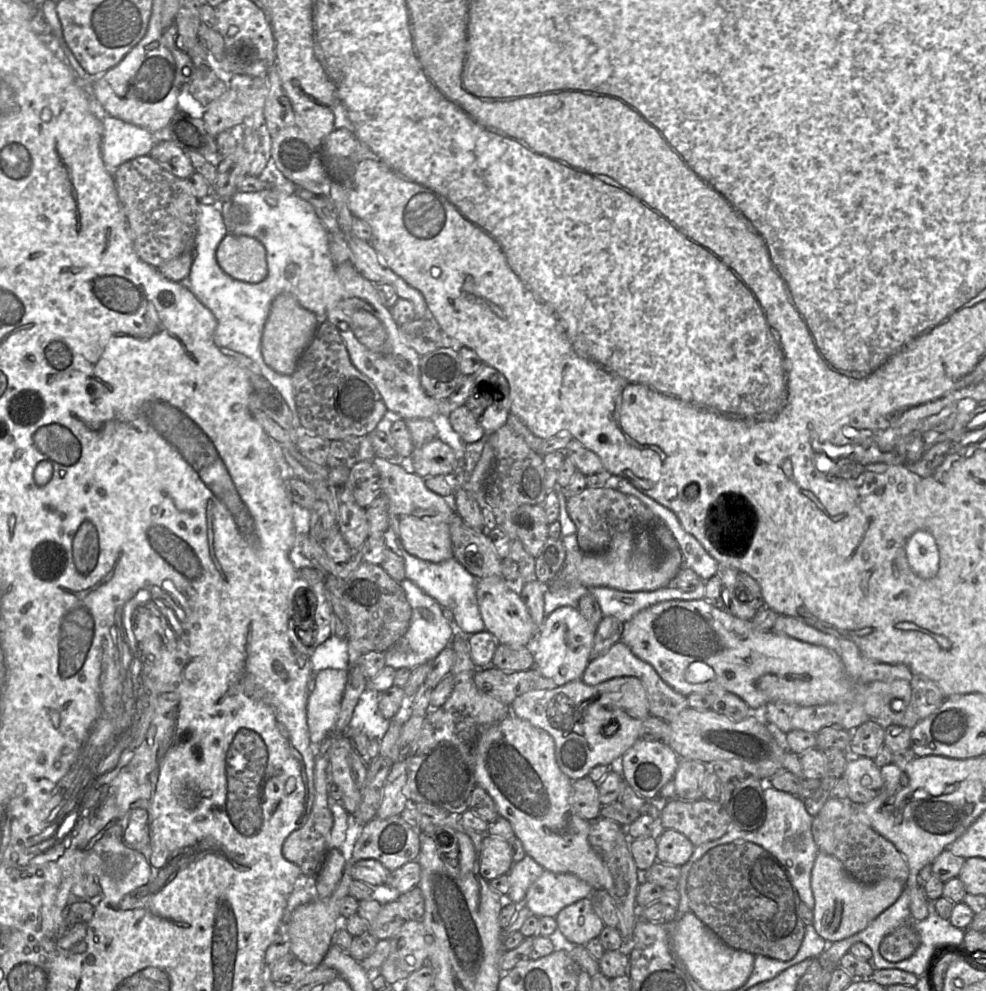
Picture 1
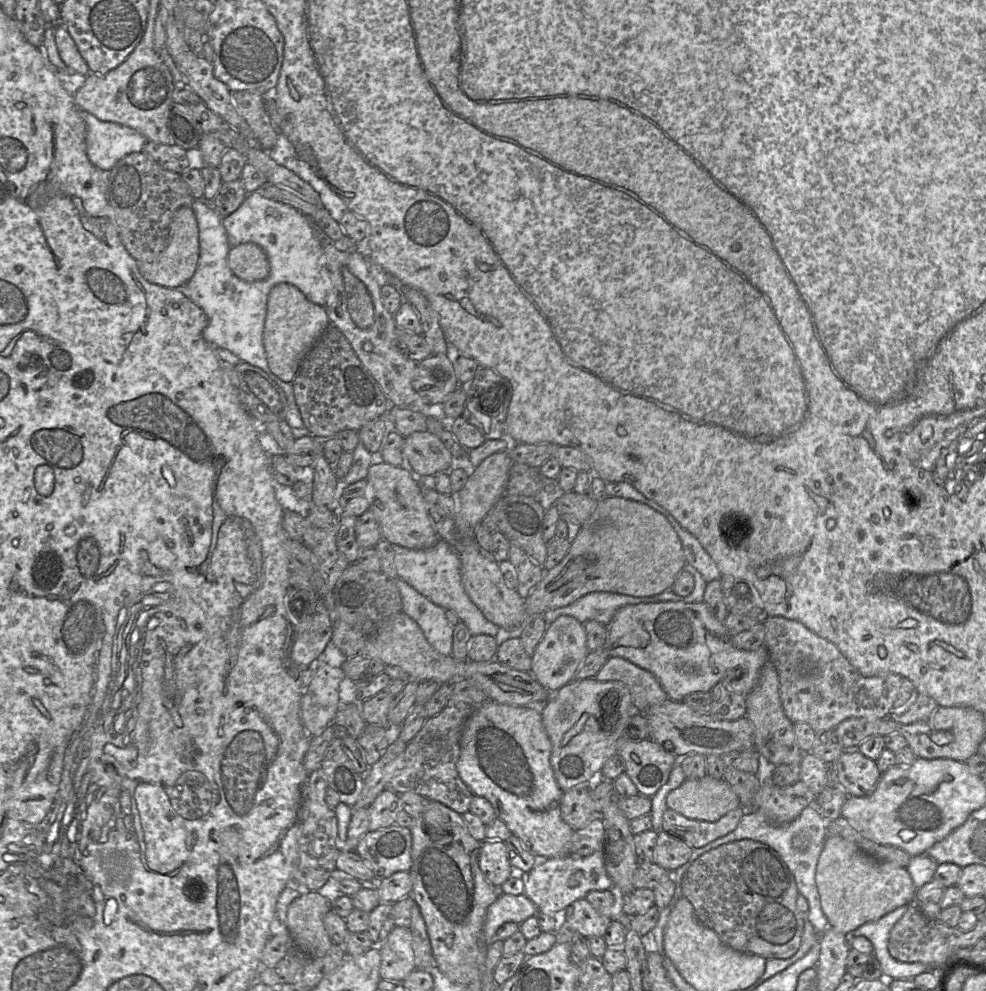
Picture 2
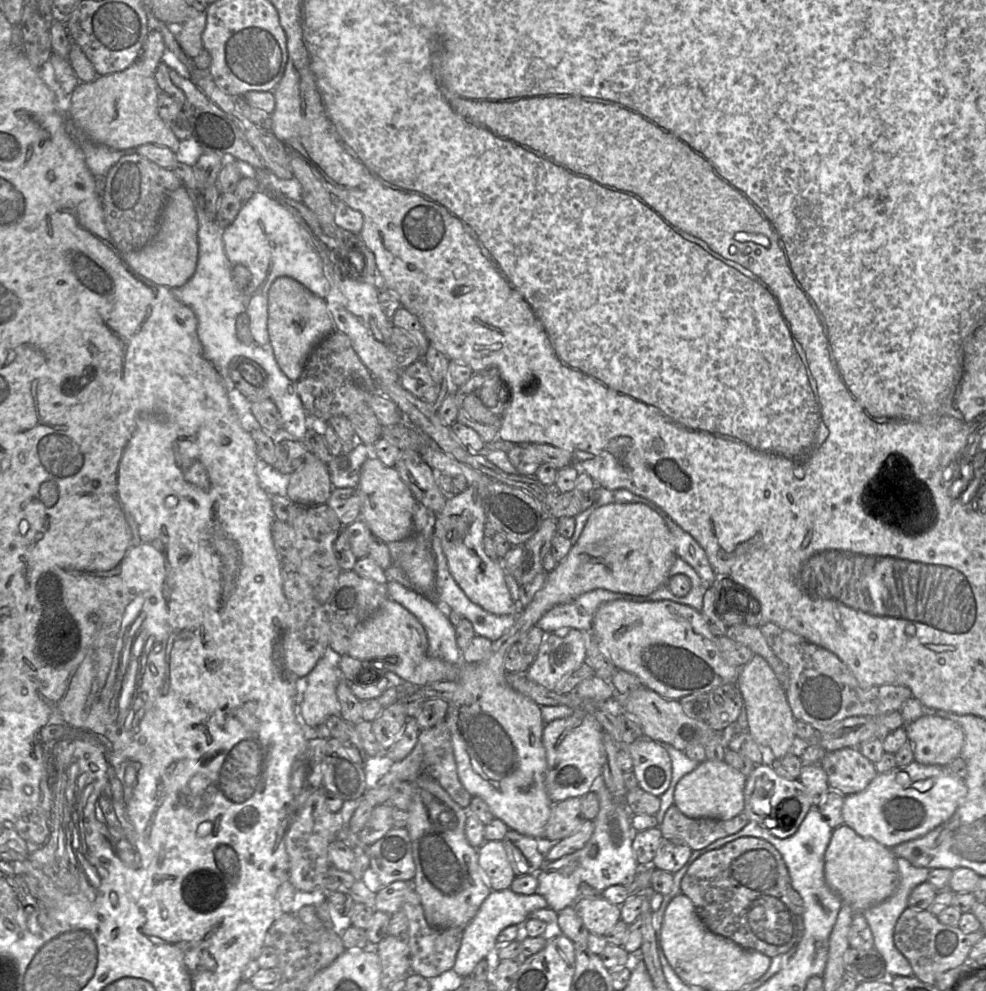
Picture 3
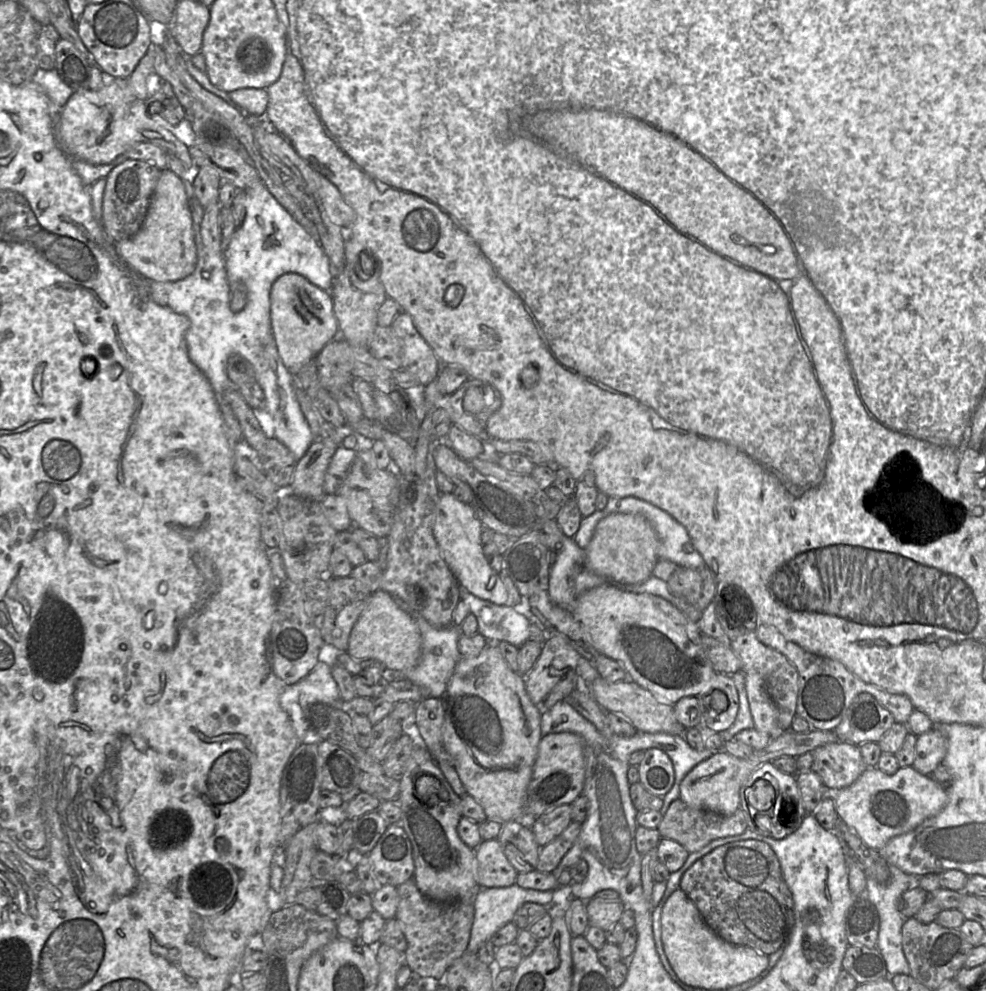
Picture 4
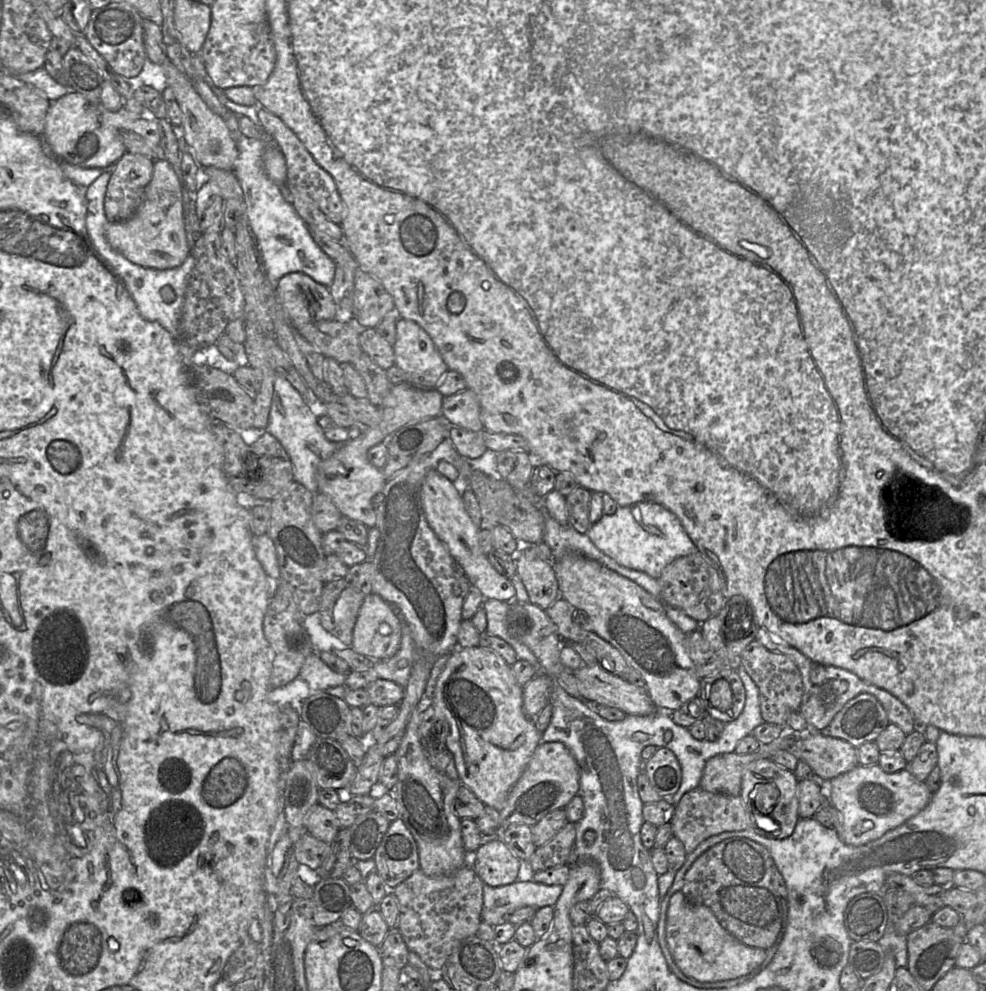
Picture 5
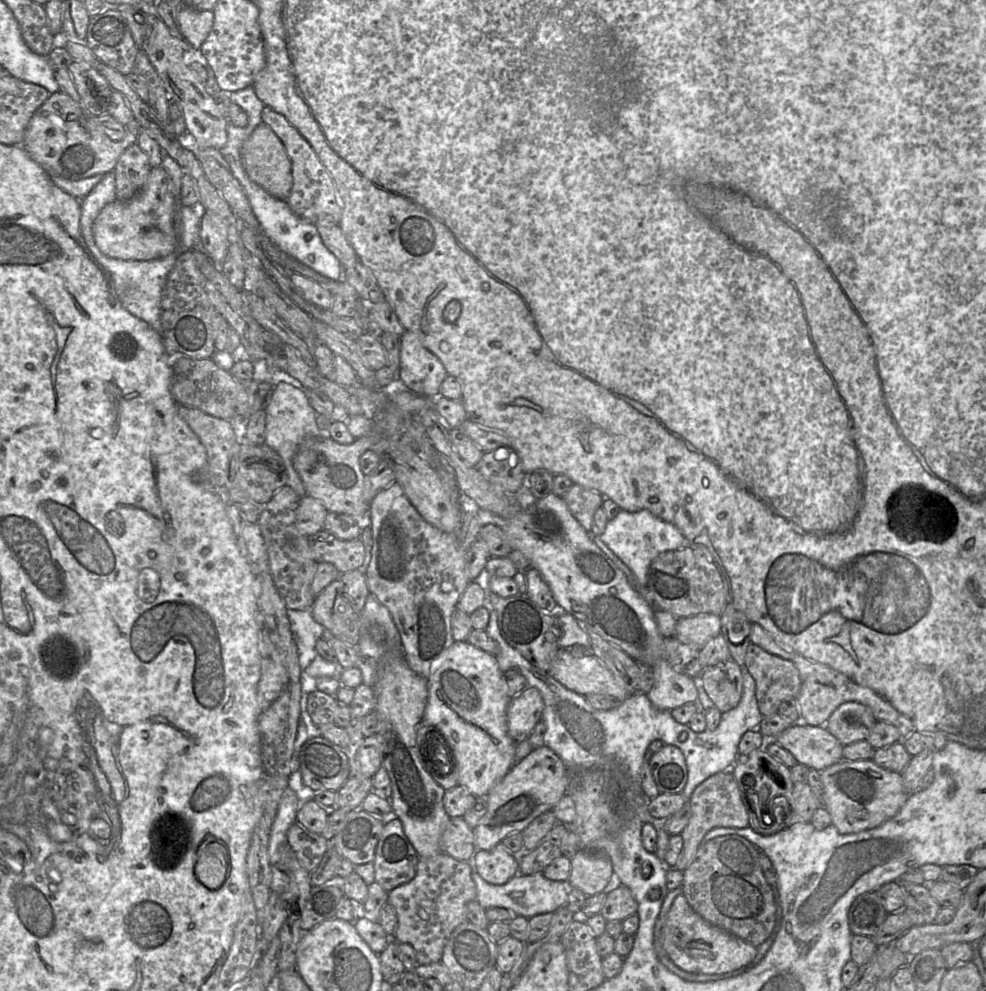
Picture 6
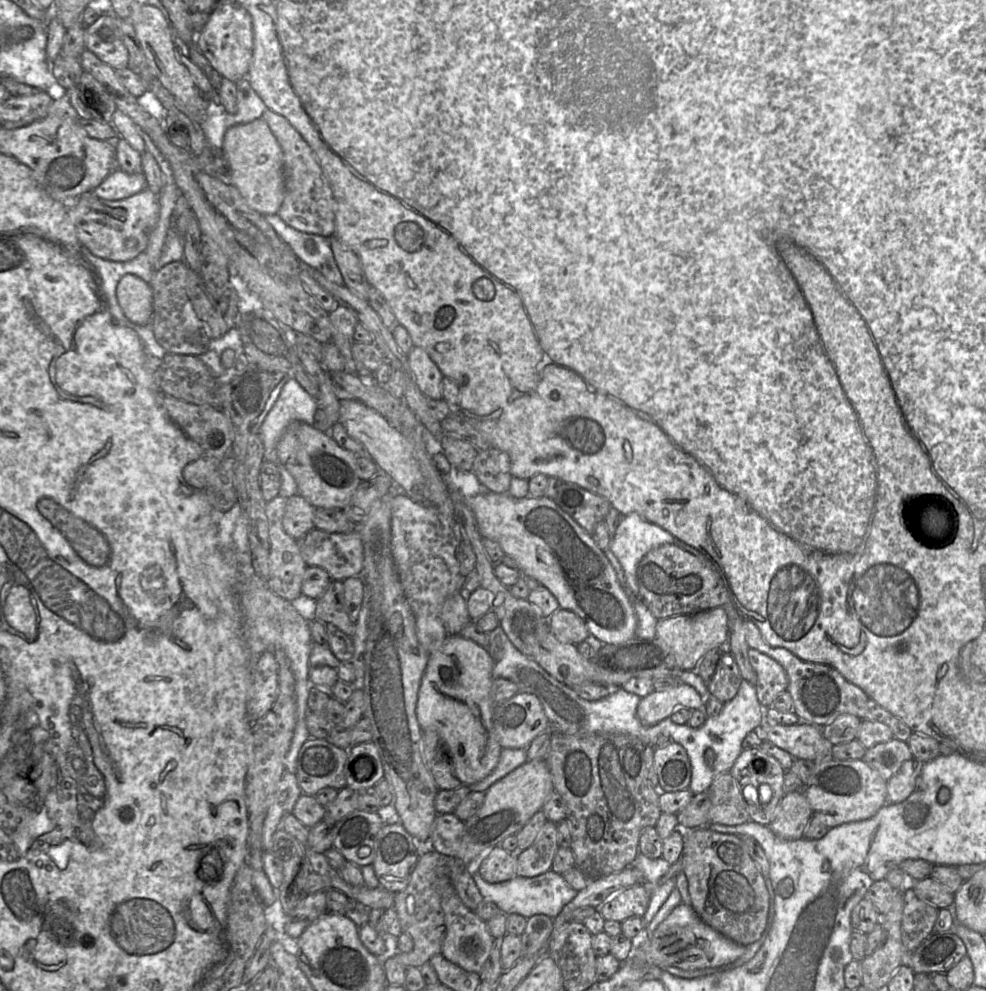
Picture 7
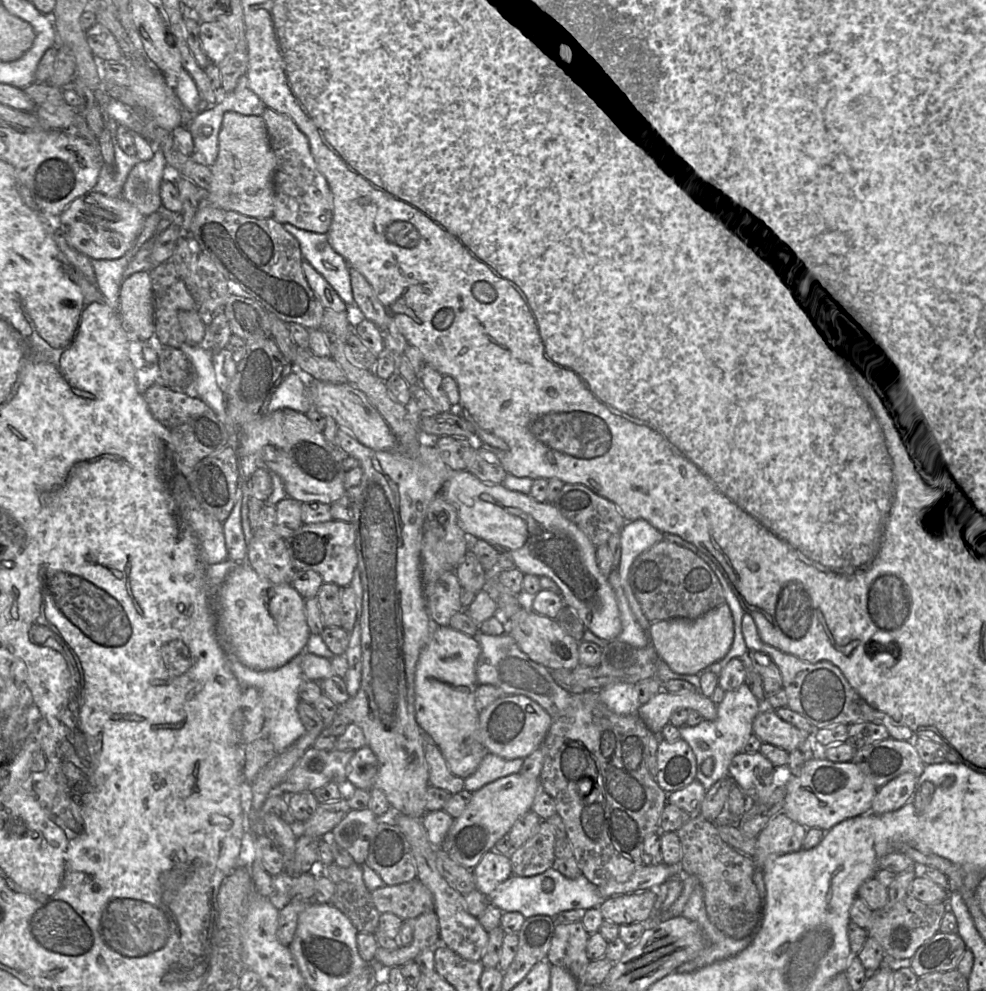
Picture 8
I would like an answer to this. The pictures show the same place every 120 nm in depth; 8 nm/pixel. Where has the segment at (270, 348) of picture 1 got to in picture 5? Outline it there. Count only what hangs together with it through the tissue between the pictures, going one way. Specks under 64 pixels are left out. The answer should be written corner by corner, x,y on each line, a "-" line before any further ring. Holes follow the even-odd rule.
292,272
277,283
276,294
292,325
333,320
340,316
330,288
302,272

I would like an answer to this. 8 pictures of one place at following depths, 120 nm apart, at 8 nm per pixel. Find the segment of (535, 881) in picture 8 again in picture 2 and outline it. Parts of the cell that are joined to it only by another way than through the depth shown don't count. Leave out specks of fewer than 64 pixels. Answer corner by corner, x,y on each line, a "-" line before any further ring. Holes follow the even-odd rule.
500,892
499,897
487,910
482,930
483,941
486,945
491,944
503,924
515,922
520,925
537,913
536,905
524,894
509,895

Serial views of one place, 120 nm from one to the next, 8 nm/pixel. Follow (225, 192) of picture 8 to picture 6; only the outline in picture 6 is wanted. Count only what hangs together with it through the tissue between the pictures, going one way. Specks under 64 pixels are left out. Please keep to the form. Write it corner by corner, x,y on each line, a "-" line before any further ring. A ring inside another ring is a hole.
262,121
243,143
241,156
245,171
253,182
277,199
288,199
293,185
291,160
280,138
265,122

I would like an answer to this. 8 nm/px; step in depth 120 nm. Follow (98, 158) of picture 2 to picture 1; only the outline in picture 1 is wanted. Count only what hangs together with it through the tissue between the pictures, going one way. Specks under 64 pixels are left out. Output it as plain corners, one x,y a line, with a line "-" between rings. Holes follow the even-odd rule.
93,97
91,109
103,123
101,155
104,164
110,170
138,156
148,155
160,140
160,135
109,116

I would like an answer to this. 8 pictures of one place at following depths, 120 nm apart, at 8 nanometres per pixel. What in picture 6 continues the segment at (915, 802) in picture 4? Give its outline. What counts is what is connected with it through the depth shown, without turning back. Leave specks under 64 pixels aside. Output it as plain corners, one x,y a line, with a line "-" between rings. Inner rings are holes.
841,760
820,771
820,775
824,808
841,834
858,833
881,825
895,816
909,797
901,773
882,768
873,760

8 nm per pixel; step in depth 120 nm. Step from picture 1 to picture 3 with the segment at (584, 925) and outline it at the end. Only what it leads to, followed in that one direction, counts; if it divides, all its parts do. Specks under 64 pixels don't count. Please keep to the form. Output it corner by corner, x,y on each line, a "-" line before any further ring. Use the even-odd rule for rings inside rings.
579,898
573,905
592,934
606,935
621,919
620,906
602,898

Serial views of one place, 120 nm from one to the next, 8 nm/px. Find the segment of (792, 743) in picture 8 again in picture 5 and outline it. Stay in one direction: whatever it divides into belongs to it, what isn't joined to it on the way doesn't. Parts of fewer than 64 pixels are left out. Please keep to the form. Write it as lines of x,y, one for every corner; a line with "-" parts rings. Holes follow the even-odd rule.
820,731
805,732
792,752
811,767
820,782
829,782
859,765
856,747

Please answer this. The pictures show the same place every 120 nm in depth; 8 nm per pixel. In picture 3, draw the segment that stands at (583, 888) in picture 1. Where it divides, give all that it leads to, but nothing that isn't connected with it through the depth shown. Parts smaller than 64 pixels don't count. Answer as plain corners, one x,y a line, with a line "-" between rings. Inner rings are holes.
601,775
594,779
590,790
599,798
599,812
592,820
594,831
590,840
574,853
555,861
546,861
536,874
538,880
536,893
543,896
548,907
557,913
568,906
573,906
579,898
586,898
581,897
579,888
581,883
585,882
599,891
604,891
613,885
629,885
641,868
632,847
636,831
632,827
632,814
626,806
625,799
614,797
-
593,845
598,846
596,857
589,856

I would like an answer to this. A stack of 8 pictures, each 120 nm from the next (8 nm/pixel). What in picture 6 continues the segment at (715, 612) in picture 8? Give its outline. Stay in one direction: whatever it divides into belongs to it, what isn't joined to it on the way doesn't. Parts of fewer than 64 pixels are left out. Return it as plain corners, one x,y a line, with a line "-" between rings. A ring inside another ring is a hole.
707,613
678,619
674,637
683,643
701,648
720,633
720,616

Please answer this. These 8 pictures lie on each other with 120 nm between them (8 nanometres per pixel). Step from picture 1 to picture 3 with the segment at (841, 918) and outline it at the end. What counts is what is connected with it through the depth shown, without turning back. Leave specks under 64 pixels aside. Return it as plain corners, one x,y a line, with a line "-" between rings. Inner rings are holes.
844,824
833,830
824,858
827,885
843,903
852,908
853,915
863,913
866,909
881,903
898,887
899,873
896,856
892,850
871,838
859,836

